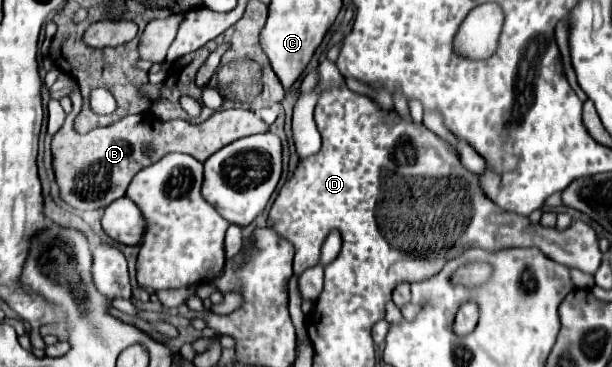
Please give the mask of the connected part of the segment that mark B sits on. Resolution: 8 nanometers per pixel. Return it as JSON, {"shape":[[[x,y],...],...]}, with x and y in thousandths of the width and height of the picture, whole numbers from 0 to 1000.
{"shape":[[[118,253],[114,275],[118,302],[111,308],[105,346],[85,379],[85,455],[98,510],[98,537],[131,575],[176,564],[193,537],[203,537],[216,482],[229,460],[265,433],[271,417],[307,417],[333,444],[366,395],[405,368],[438,357],[438,341],[415,302],[369,297],[353,302],[353,313],[337,324],[337,335],[324,341],[307,330],[261,330],[245,302],[239,302],[229,313],[206,313],[193,335],[154,351],[144,368],[127,368],[118,341],[134,292],[131,253]]]}

